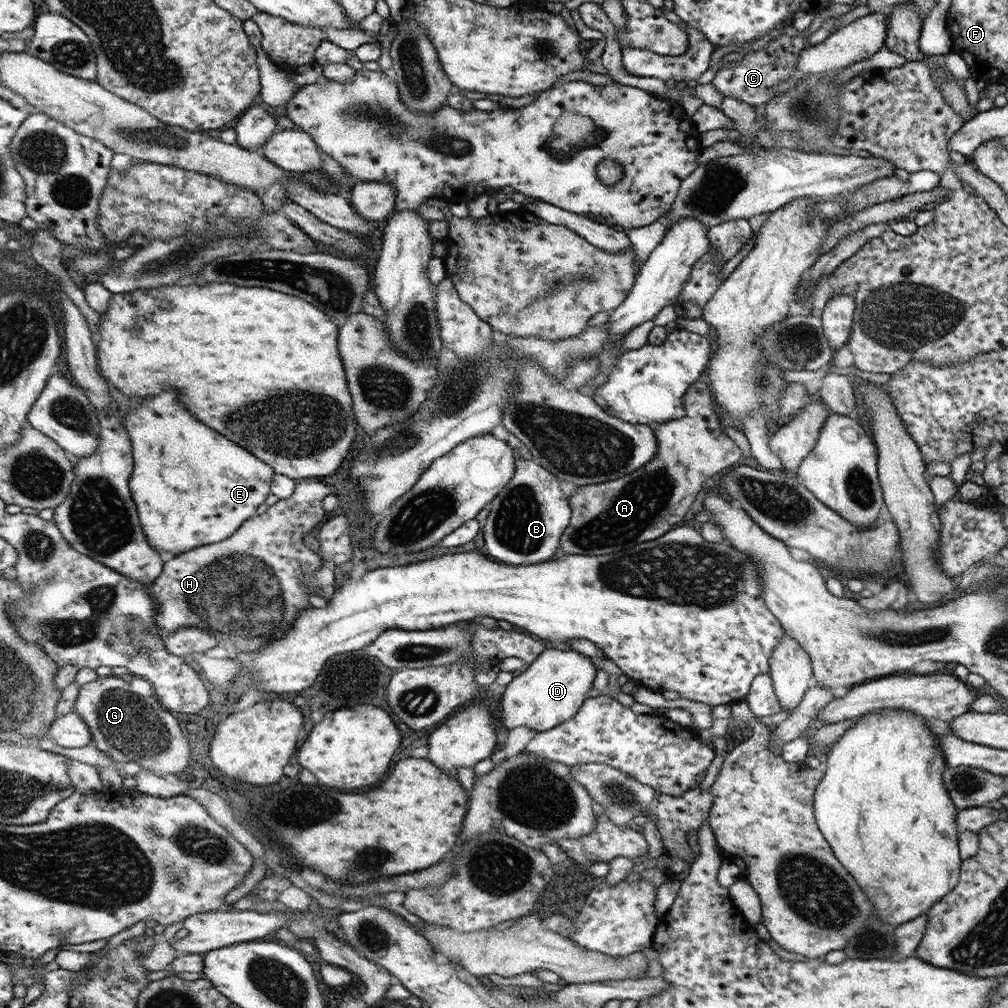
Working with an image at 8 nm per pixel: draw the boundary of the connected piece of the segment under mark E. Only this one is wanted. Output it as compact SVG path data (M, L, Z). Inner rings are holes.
M166 390L160 398L146 398L144 406L142 402L132 402L128 416L122 411L117 411L117 415L132 444L134 466L129 487L137 503L143 531L147 541L165 558L228 539L245 520L256 515L256 508L270 496L274 468L233 440L224 438L220 432L198 422L182 406L176 390ZM154 402L160 402L160 410L166 412L156 412Z

